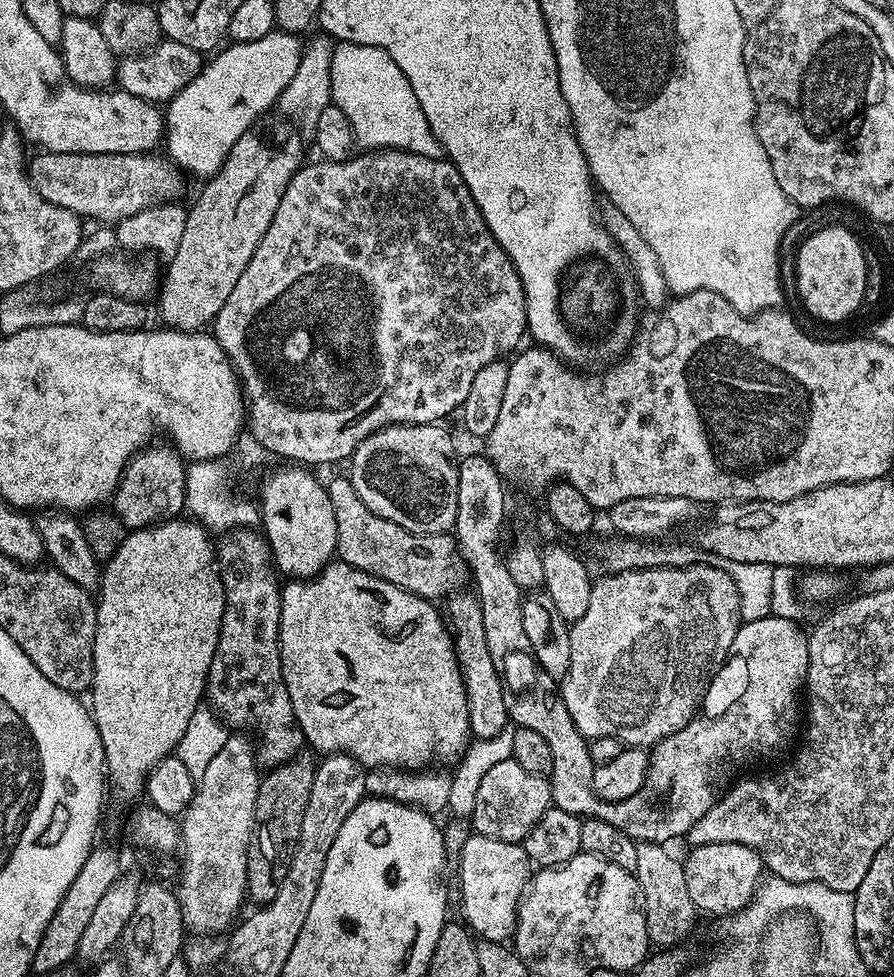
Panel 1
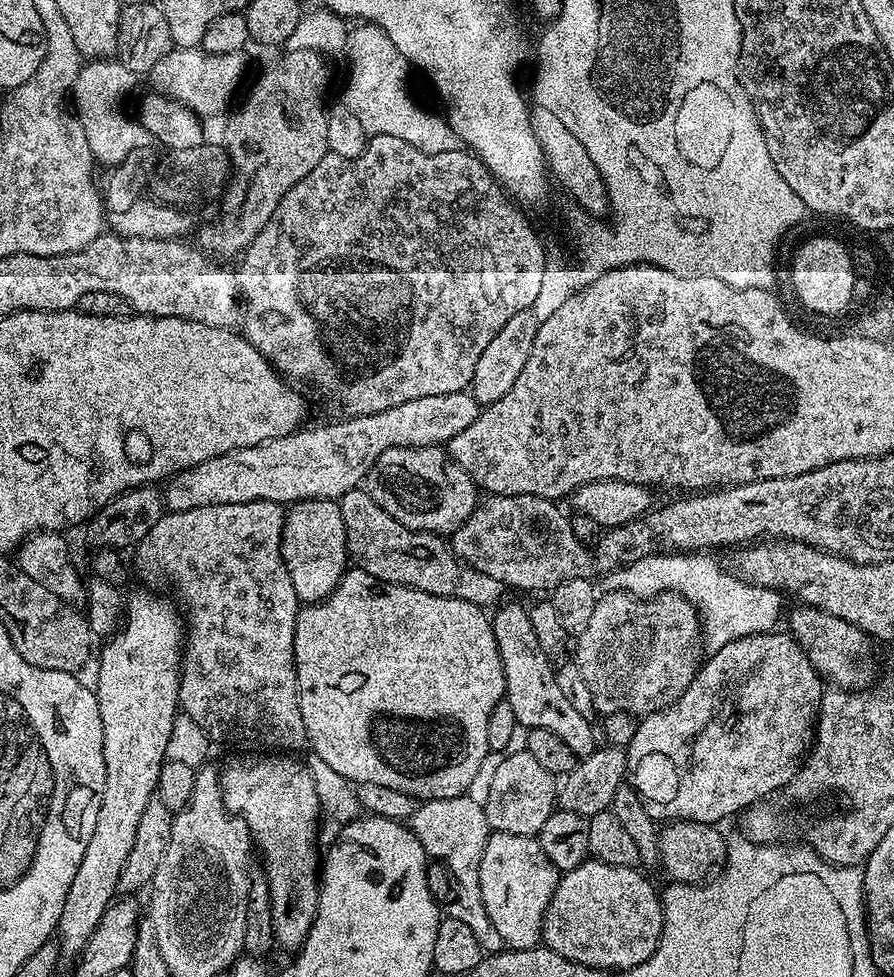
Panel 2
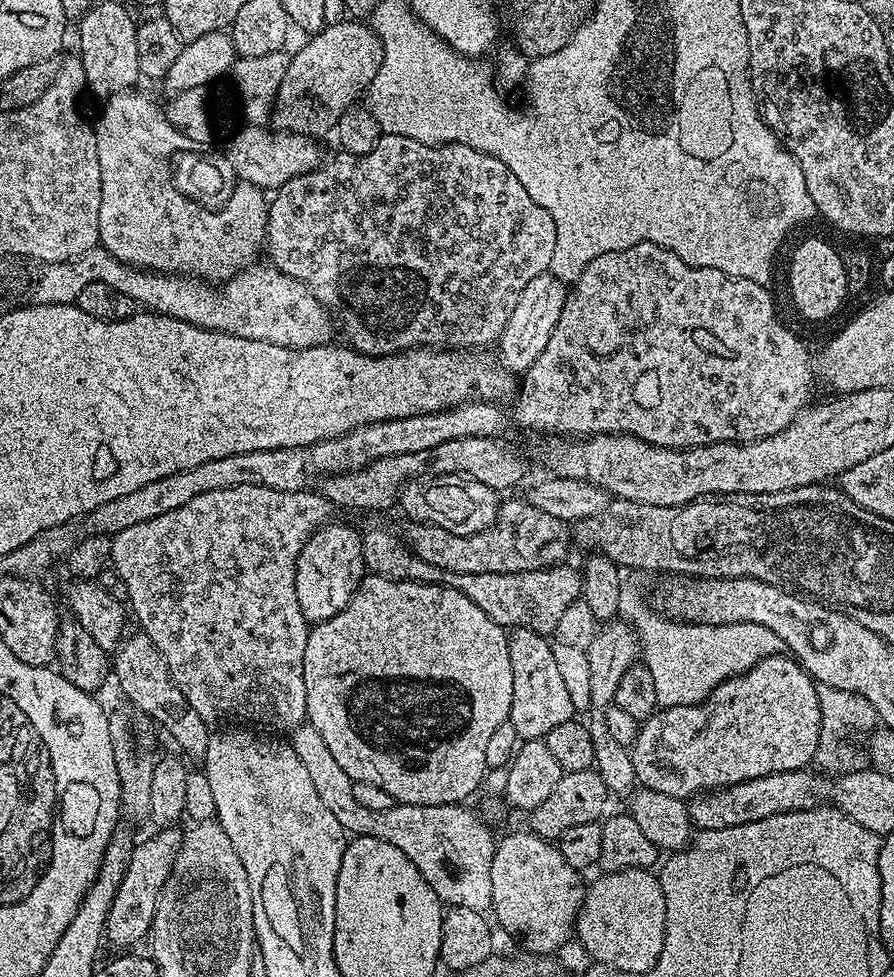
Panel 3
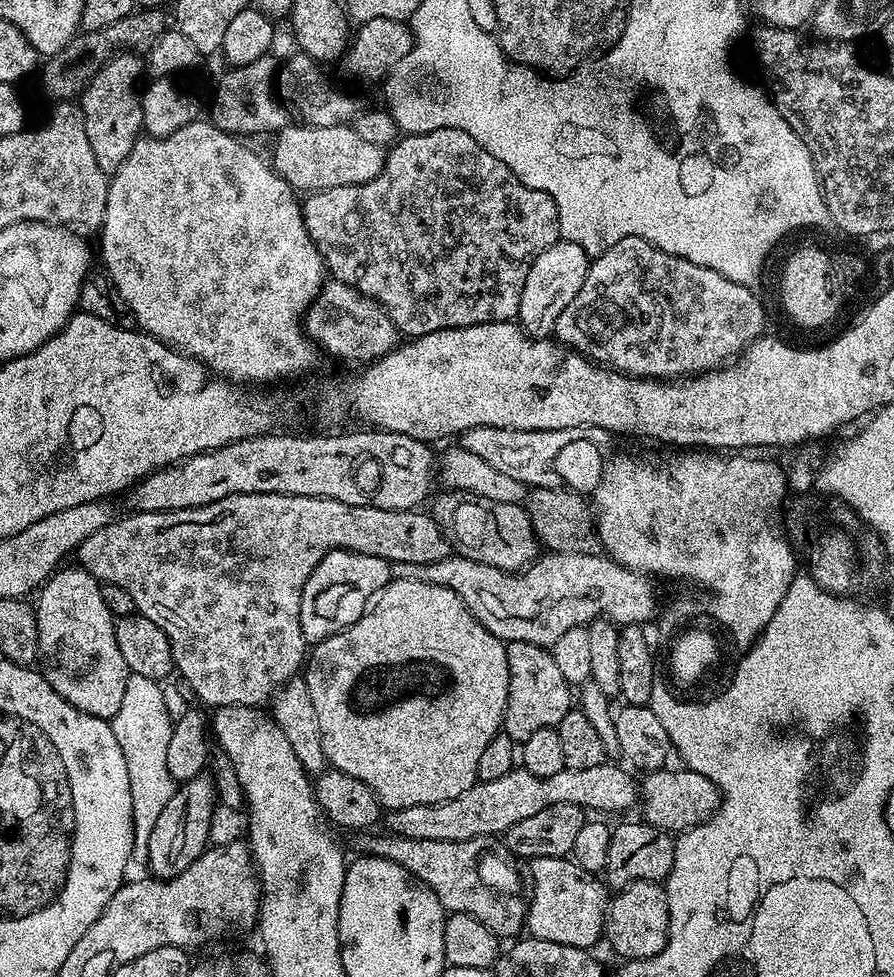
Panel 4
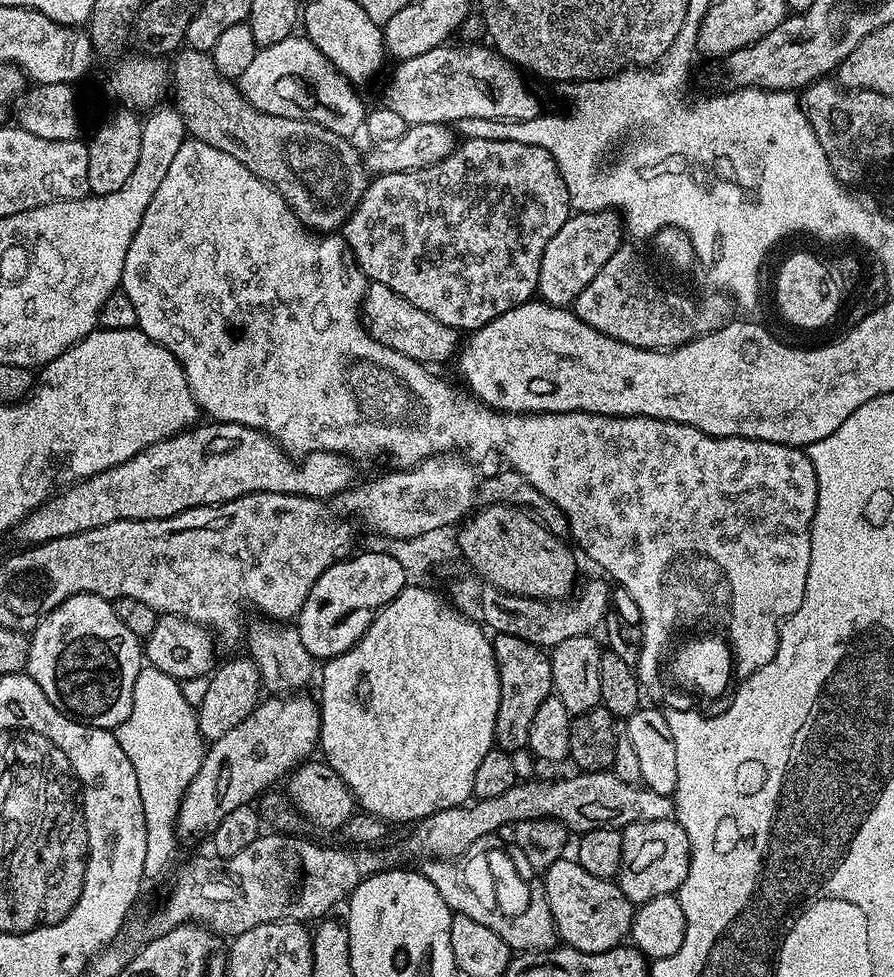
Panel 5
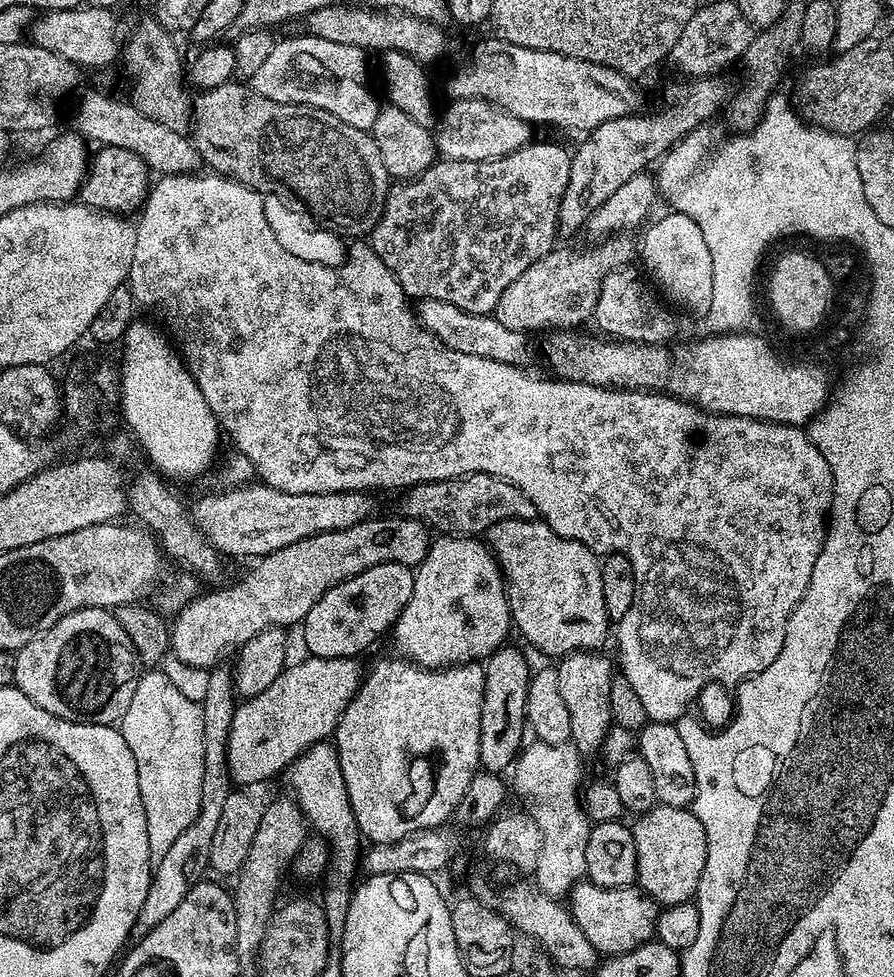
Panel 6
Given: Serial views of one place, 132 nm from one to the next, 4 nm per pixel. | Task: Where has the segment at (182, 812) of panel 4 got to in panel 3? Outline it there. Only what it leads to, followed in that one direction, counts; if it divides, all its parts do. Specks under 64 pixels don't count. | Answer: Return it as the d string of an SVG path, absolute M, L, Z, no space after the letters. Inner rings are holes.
M179 827L161 828L153 831L149 840L135 845L132 857L126 866L126 874L122 878L122 886L118 886L118 894L114 894L114 902L110 906L108 921L104 927L107 943L112 943L116 950L128 950L131 944L147 937L152 931L154 910L158 906L158 898L162 894L162 886L166 886L166 878L174 870L174 862L178 858L180 844L184 840L184 832Z

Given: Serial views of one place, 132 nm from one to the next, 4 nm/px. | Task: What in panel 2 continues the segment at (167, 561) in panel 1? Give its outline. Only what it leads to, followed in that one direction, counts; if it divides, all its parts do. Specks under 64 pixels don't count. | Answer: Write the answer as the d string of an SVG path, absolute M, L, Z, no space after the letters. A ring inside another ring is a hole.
M144 590L148 592L136 592L133 596L129 595L126 600L126 607L122 617L122 623L119 629L107 637L104 649L100 652L100 661L96 664L96 684L94 691L96 701L98 702L98 714L102 714L102 750L104 751L104 761L106 762L106 786L102 790L102 806L98 810L98 822L94 822L94 834L90 834L90 842L86 846L86 854L82 854L82 866L78 866L78 874L74 874L74 882L70 882L70 890L66 894L66 906L62 906L62 914L58 925L58 943L60 946L61 957L65 961L75 961L80 955L80 951L86 946L90 934L102 922L102 914L117 899L118 889L120 886L120 875L126 866L126 858L130 858L130 849L134 847L134 837L138 834L138 821L142 818L142 813L146 810L146 802L156 795L158 786L158 774L162 770L166 759L166 742L170 740L170 729L174 727L174 718L178 714L178 705L180 702L180 666L184 655L184 645L186 643L186 624L178 611L177 605L171 599L167 600L164 596L155 596L155 591Z

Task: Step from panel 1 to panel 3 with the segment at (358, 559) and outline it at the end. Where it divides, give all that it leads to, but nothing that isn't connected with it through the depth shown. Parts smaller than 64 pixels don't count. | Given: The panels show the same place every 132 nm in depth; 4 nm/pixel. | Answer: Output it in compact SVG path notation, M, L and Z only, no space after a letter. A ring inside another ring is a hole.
M372 528L369 532L365 531L363 537L364 566L371 575L381 576L387 580L409 580L419 584L443 584L446 588L458 590L462 594L466 594L466 598L470 598L470 602L474 602L474 606L478 606L486 614L490 614L490 618L494 618L494 622L501 624L505 630L525 628L545 634L555 633L558 618L562 618L566 606L570 606L582 596L581 573L577 569L575 572L574 569L568 568L569 566L530 570L522 574L458 574L450 570L442 570L438 566L430 566L430 562L422 562L422 558L418 558L418 554L414 554L410 550L408 541L404 539L403 535L396 533L395 536L388 528Z

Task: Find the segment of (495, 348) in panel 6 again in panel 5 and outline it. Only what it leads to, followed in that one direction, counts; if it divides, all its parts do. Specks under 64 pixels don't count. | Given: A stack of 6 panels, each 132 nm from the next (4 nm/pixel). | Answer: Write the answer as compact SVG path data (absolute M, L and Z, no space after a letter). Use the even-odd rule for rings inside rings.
M369 283L362 305L362 319L364 327L375 340L425 366L437 366L450 356L455 357L462 344L462 336L457 329L438 322L438 318L430 318L426 310L418 310L414 302L406 302L406 298L402 298L402 294L394 294L390 286Z

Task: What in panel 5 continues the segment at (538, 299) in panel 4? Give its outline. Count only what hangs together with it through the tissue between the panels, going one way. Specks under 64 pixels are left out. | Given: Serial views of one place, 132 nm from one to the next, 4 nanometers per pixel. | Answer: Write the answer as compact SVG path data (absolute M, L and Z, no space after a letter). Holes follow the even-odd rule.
M614 210L573 213L557 234L550 238L543 251L537 288L543 303L571 305L609 261L610 255L622 246L622 234L624 235L623 219Z

